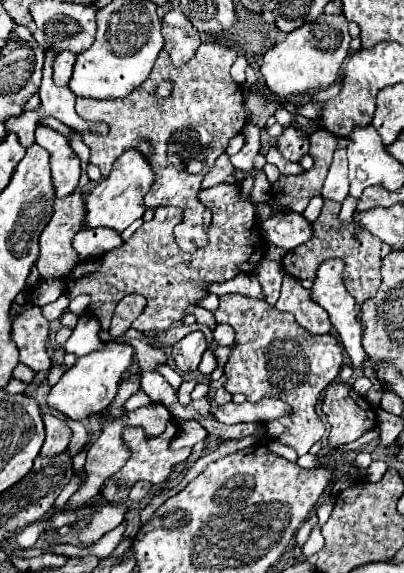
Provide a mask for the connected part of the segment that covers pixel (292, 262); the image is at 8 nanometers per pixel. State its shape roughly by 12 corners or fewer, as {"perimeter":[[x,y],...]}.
{"perimeter":[[326,200],[310,242],[282,258],[284,272],[314,280],[344,260],[344,284],[364,304],[380,288],[380,240],[340,222]]}

